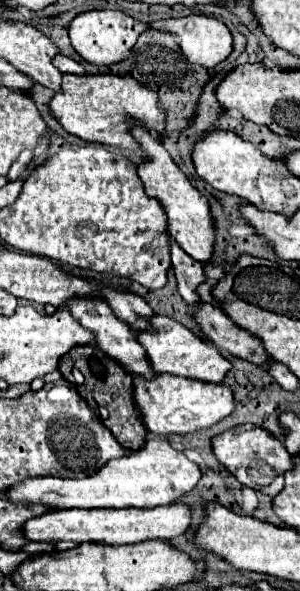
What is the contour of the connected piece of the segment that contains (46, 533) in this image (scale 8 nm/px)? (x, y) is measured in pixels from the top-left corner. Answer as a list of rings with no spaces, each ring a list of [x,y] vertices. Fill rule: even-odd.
[[[177,502],[169,506],[157,506],[157,508],[125,508],[125,510],[113,510],[113,508],[99,508],[99,510],[53,510],[47,514],[41,514],[33,520],[27,520],[21,526],[23,536],[29,542],[99,542],[99,544],[135,544],[143,540],[169,540],[179,534],[183,534],[189,528],[191,514],[189,506]]]

